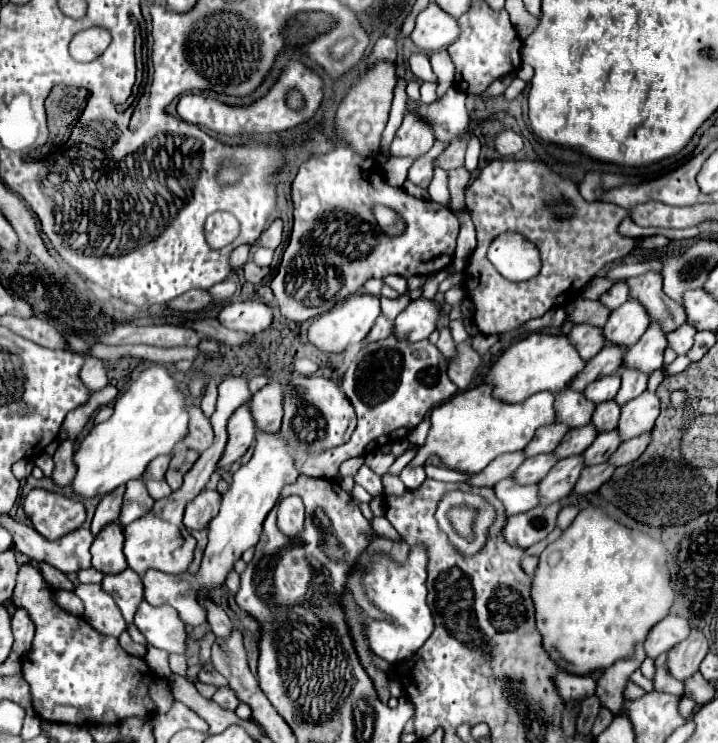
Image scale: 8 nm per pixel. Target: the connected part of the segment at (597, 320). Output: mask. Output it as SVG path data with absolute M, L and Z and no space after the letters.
M578 297L574 311L568 315L566 321L574 323L574 325L576 323L588 323L594 327L602 327L604 319L608 319L608 315L610 315L610 311L606 307L600 307L600 303Z

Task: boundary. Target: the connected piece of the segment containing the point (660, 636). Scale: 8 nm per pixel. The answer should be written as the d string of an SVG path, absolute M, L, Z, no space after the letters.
M676 615L664 617L656 627L650 629L646 641L644 641L644 651L646 657L656 659L662 653L668 653L674 645L684 641L690 635L690 627L686 619L680 619Z

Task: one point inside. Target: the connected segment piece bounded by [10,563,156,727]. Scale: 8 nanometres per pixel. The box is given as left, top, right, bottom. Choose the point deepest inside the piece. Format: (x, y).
(76, 675)

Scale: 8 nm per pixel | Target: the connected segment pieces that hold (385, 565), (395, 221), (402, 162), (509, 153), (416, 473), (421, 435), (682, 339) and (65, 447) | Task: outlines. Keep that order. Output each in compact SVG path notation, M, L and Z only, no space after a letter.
M417 545L409 550L406 563L396 563L388 554L374 555L374 565L364 577L364 587L370 601L380 607L380 611L388 617L386 621L374 621L366 613L360 613L360 621L368 631L372 651L386 659L388 663L400 663L410 659L430 637L434 629L432 611L428 613L426 605L426 565L428 563L427 549Z
M376 205L372 211L376 217L376 223L384 229L386 235L390 235L390 237L400 235L400 229L404 229L404 221L396 211L392 211L390 207L384 207L384 205Z
M390 159L388 163L386 163L386 175L388 175L388 183L392 185L392 187L402 187L402 183L406 181L406 169L408 169L408 165L410 165L412 161L408 161L408 159Z
M506 129L496 137L496 149L502 157L514 157L522 149L522 145L524 145L522 137L512 129Z
M416 467L416 469L404 469L400 473L400 479L402 483L408 487L408 489L416 489L420 487L424 481L426 481L426 473L424 473L424 467Z
M424 419L418 427L414 427L414 429L412 429L412 433L410 433L408 441L410 441L414 447L422 447L422 445L424 445L424 441L426 441L426 433L428 433L428 429L430 429L430 421L428 421L428 419Z
M688 323L682 325L682 327L678 327L676 331L666 333L668 347L672 347L678 355L684 355L688 349L692 349L692 337L694 337L694 333L696 333L696 329L688 327Z
M62 441L54 453L54 471L52 471L52 481L58 487L66 487L72 481L72 475L76 475L74 471L74 463L72 463L72 455L74 455L74 443L72 441Z

